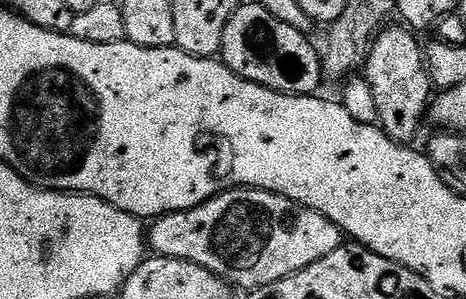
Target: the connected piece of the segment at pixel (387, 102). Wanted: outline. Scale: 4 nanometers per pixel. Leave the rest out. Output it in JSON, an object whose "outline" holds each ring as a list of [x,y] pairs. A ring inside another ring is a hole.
{"outline":[[[393,26],[383,29],[375,38],[366,58],[364,77],[376,100],[377,125],[392,141],[410,144],[422,126],[422,118],[424,122],[427,117],[432,101],[432,83],[424,46],[414,39],[417,37],[409,29]]]}

